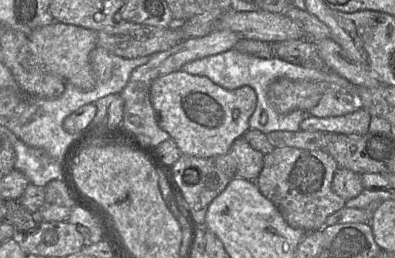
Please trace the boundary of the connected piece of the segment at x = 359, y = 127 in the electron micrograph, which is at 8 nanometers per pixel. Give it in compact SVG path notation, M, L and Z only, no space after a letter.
M359 106L353 112L331 117L307 115L300 123L302 131L318 131L345 135L363 135L369 132L372 115Z

